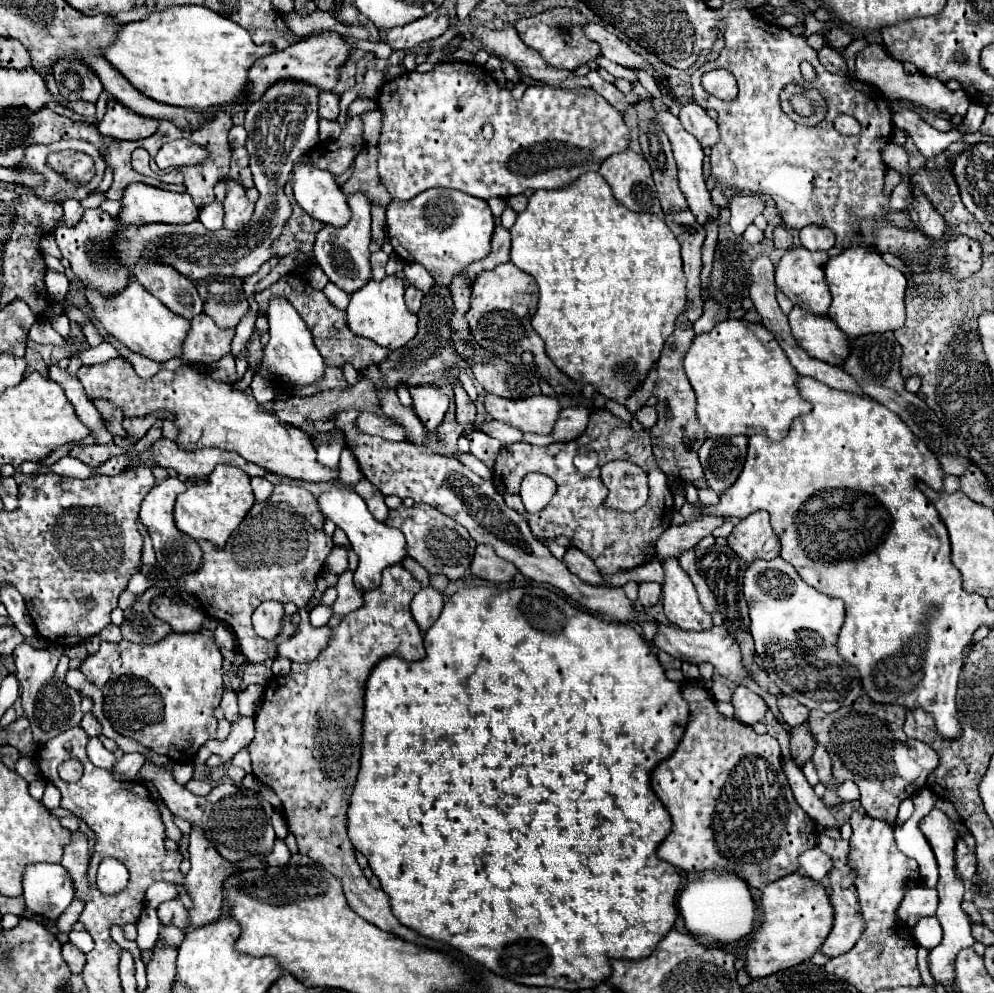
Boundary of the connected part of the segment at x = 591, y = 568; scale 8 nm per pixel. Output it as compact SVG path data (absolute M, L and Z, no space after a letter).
M568 547L566 555L564 555L564 563L568 565L568 569L580 577L584 583L590 583L590 585L606 585L606 579L604 575L598 571L596 563L584 555L580 549L576 547Z

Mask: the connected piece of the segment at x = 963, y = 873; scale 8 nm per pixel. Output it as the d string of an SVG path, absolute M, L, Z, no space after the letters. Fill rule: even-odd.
M962 839L956 841L956 873L964 881L976 873L976 857L966 849Z

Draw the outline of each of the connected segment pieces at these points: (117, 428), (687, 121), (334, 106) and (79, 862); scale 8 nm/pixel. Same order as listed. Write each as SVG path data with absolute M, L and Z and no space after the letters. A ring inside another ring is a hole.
M100 399L100 401L96 401L94 403L96 405L96 409L100 411L100 415L102 415L102 419L104 419L104 423L106 423L106 429L116 437L124 437L124 433L126 433L126 429L122 427L122 415L120 415L120 411L116 411L116 407L110 407L110 403L104 403L104 399Z
M696 101L682 103L678 117L682 125L688 129L688 133L692 133L700 141L702 147L712 147L718 141L720 135L718 135L716 121L710 119Z
M322 91L318 115L324 117L324 119L336 119L338 117L338 95L334 95L330 91Z
M72 831L70 843L64 845L64 855L60 861L72 875L76 895L80 895L86 901L88 893L88 879L86 879L86 869L88 869L88 835L84 831Z

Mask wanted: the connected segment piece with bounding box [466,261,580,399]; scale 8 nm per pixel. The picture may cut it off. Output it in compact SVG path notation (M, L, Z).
M508 261L508 263L496 265L492 271L480 273L476 277L476 281L472 283L470 309L466 313L466 321L470 325L470 333L472 333L474 341L480 347L484 347L488 351L496 351L496 353L512 351L518 355L524 351L532 351L534 361L542 369L544 377L548 377L554 391L560 395L566 395L562 387L568 387L568 395L580 399L578 385L572 379L568 379L564 373L560 373L558 367L546 357L544 343L530 325L530 317L532 317L534 309L536 309L536 281L528 273L520 271L512 261Z

